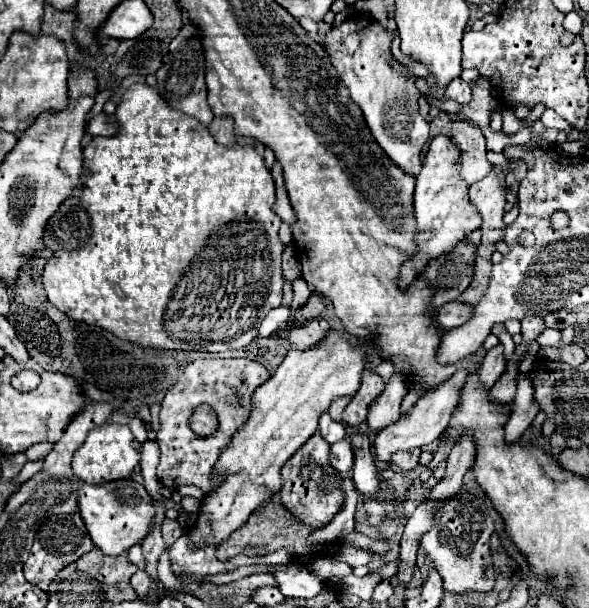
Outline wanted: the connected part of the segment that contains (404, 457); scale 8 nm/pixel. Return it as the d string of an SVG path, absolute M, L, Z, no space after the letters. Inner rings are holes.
M415 448L415 450L399 450L391 456L391 462L403 470L411 470L419 464L419 454L421 454L421 448Z

